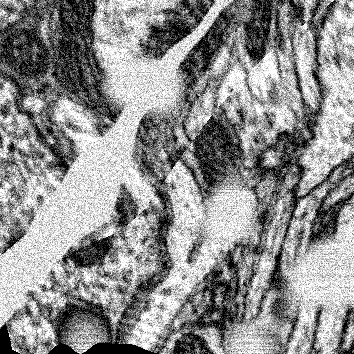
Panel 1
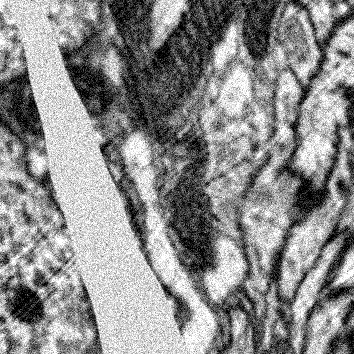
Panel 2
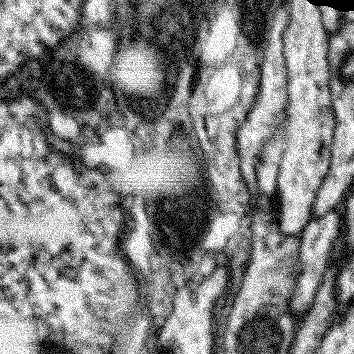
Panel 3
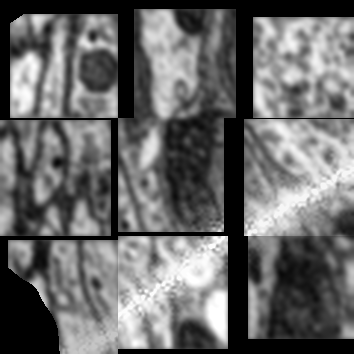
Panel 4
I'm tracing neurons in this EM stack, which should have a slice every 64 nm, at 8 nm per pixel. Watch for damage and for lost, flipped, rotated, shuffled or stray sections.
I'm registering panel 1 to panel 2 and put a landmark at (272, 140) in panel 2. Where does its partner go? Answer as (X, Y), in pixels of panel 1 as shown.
(299, 134)

